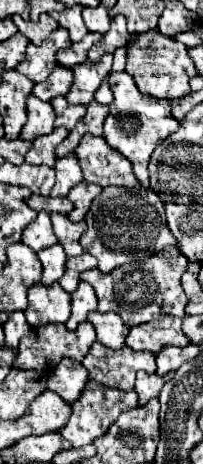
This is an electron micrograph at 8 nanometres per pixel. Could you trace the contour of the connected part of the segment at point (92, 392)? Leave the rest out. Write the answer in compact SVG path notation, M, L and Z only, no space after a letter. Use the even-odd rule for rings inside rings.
M88 381L86 389L82 391L80 399L76 399L72 403L72 415L70 415L70 421L66 423L66 427L62 427L60 435L72 443L72 447L84 447L84 445L90 445L96 437L104 435L108 431L108 427L114 423L114 419L118 419L118 415L122 411L128 411L128 409L134 409L138 403L138 395L136 391L122 391L122 389L110 389L110 387L104 387L100 383L94 383L94 381Z

